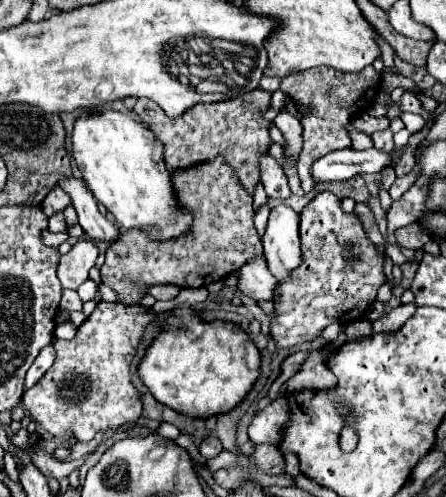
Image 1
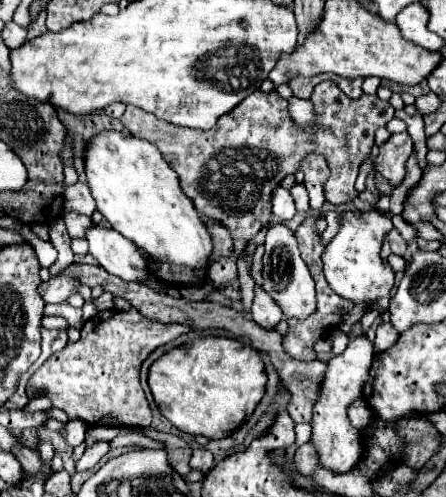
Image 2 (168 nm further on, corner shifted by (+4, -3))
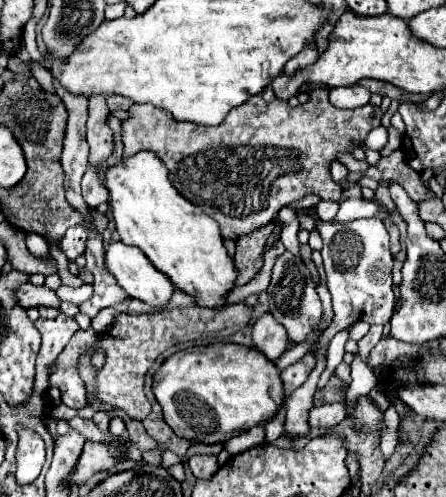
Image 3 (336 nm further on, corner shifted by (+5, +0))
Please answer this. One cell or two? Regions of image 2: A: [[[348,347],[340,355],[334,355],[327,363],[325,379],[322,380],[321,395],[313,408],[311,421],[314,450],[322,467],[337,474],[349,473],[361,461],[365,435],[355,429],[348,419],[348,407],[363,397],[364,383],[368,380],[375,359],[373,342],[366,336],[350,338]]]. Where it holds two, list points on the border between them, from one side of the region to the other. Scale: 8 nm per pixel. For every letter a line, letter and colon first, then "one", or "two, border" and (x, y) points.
A: one

